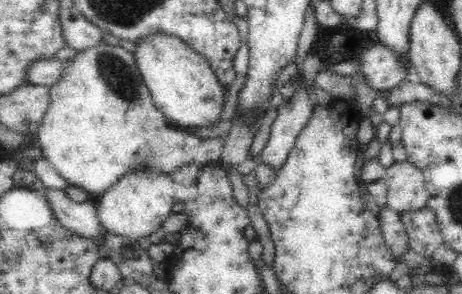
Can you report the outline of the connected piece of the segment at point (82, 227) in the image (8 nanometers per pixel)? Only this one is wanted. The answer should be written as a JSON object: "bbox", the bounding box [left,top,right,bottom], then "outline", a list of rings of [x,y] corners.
{"bbox":[43,189,104,249],"outline":[[[47,189],[43,193],[60,224],[84,238],[92,238],[99,249],[99,239],[103,238],[104,227],[97,216],[94,202],[72,201],[62,189]]]}

